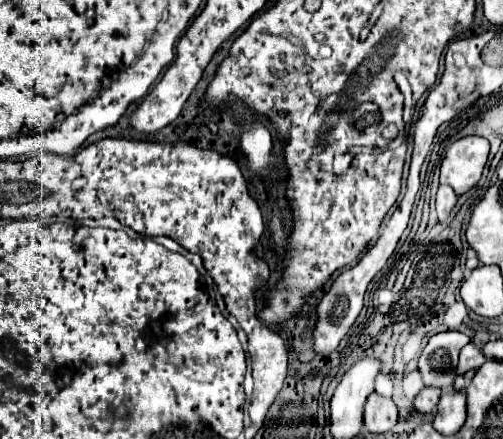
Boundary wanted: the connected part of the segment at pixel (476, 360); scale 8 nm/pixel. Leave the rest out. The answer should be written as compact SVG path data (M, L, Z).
M469 343L469 345L465 345L465 347L461 349L457 373L463 375L463 373L469 371L469 369L479 369L485 361L487 361L487 357L483 355L483 351L481 351L479 347L475 347L473 343Z

